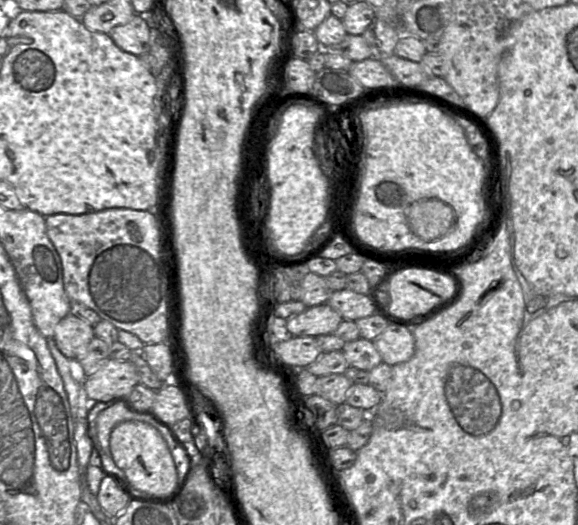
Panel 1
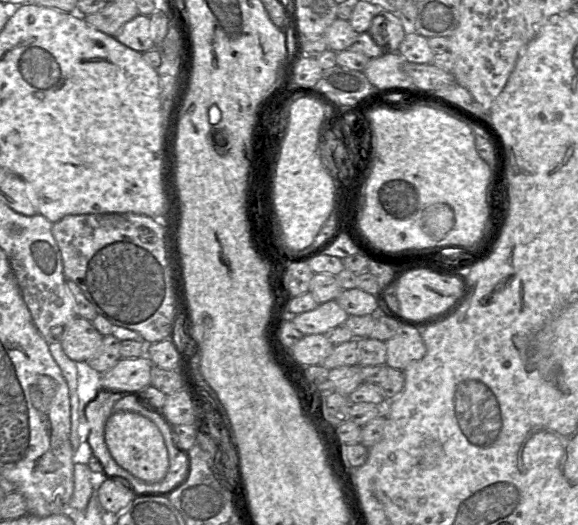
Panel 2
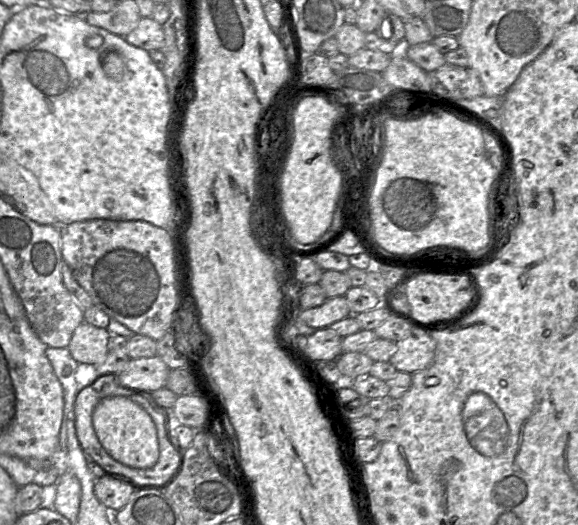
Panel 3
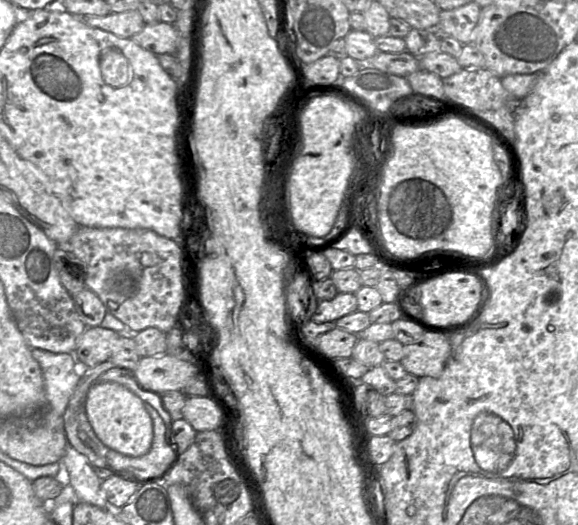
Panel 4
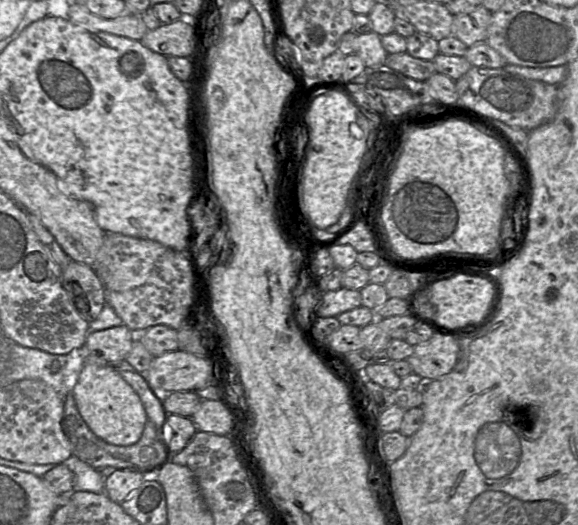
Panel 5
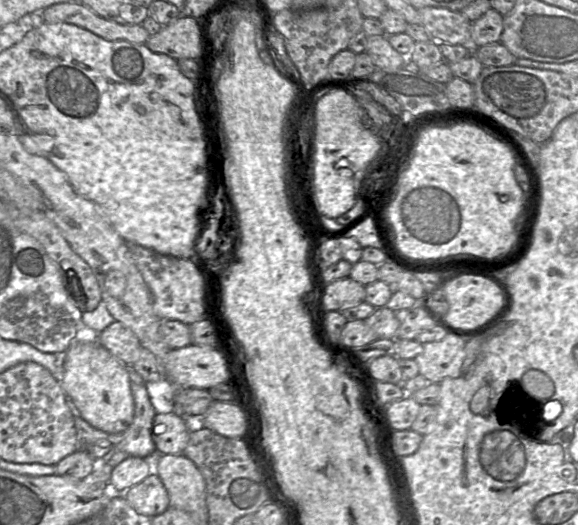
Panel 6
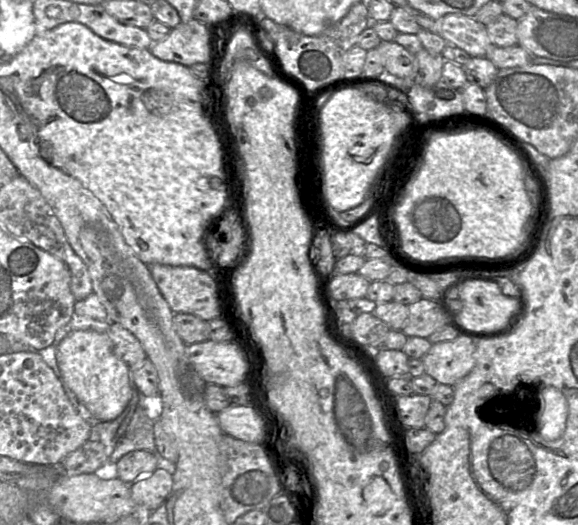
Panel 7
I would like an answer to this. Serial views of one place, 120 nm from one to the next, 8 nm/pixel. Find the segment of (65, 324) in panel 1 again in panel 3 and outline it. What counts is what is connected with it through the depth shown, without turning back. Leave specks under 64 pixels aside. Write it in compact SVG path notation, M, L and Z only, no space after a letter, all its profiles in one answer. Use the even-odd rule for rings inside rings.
M83 321L74 330L67 347L78 363L98 364L106 356L110 337L107 328Z

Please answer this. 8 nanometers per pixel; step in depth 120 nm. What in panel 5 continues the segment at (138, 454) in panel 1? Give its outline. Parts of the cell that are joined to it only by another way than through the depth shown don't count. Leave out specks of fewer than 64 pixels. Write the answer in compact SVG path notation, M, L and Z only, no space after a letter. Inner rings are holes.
M87 361L72 390L78 411L92 432L104 441L129 446L137 443L147 422L147 414L141 399L110 364Z

